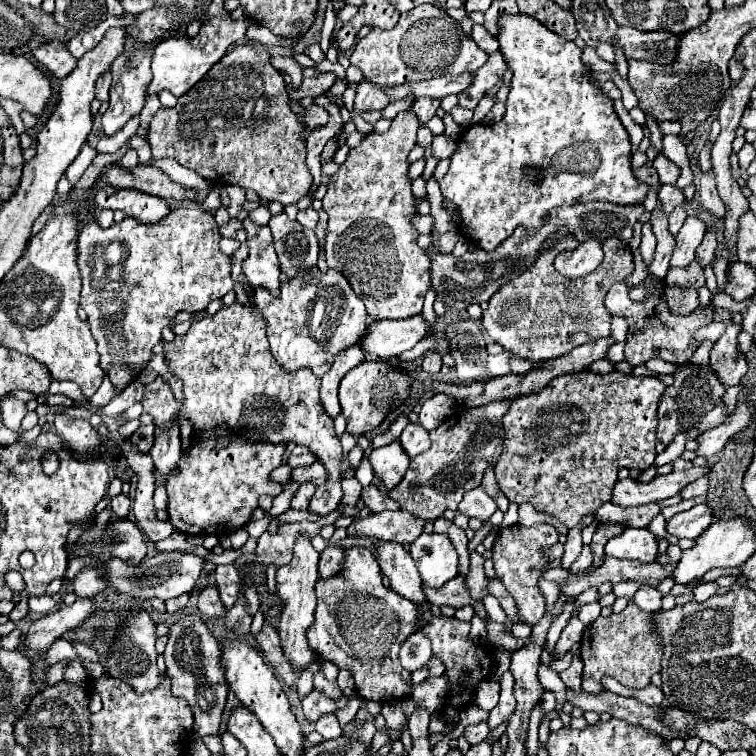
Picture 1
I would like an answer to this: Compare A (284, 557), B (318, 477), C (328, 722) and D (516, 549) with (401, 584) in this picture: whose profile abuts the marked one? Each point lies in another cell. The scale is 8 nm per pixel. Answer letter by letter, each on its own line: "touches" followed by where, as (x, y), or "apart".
A: apart
B: apart
C: apart
D: apart

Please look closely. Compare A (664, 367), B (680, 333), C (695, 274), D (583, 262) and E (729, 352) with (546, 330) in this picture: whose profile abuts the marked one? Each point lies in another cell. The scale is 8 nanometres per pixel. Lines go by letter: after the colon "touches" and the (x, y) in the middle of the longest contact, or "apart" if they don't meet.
A: apart
B: touches (605, 297)
C: apart
D: touches (580, 276)
E: apart

